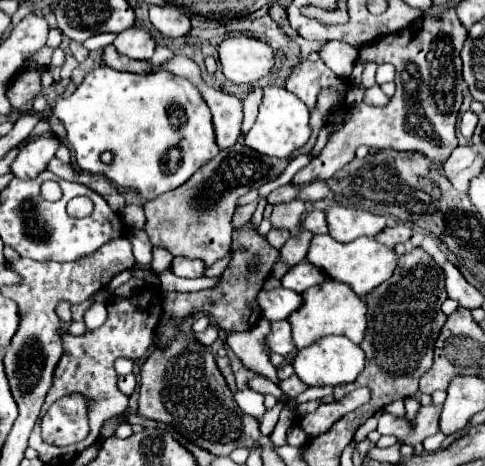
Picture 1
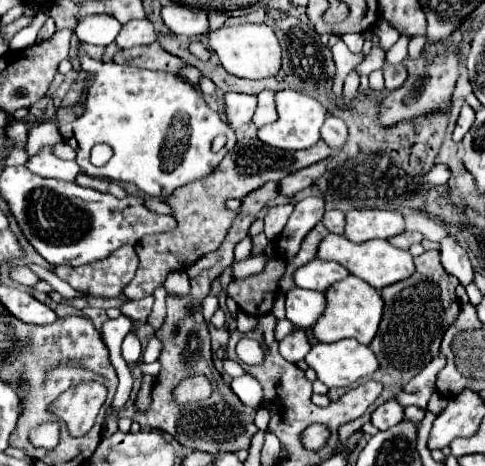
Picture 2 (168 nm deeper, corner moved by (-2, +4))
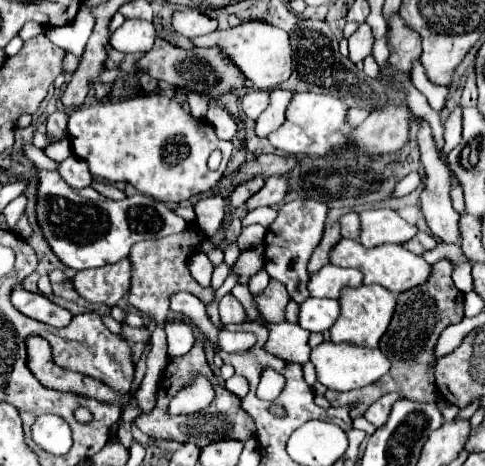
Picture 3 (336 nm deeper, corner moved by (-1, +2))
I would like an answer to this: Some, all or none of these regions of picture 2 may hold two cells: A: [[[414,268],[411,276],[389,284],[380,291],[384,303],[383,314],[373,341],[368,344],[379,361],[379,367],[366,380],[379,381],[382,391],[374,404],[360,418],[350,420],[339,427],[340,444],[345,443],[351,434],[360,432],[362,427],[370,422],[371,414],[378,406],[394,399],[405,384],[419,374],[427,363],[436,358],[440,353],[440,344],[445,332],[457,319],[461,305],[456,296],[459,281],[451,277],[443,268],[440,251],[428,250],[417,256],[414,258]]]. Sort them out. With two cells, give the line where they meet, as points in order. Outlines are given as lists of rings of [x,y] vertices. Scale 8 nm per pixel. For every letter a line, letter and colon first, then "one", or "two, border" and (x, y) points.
A: one

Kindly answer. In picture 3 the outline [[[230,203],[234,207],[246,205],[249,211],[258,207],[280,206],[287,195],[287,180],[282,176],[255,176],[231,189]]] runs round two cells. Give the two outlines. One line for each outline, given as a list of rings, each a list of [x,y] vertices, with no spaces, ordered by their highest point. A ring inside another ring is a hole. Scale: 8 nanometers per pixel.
[[[255,176],[251,177],[251,180],[242,181],[241,184],[235,185],[234,189],[231,189],[230,194],[230,203],[234,207],[243,207],[246,205],[246,201],[253,196],[255,192],[258,192],[259,188],[262,188],[262,185],[265,182],[264,176]]]
[[[284,175],[265,177],[262,188],[259,188],[258,192],[255,192],[246,201],[246,208],[252,211],[258,207],[280,206],[287,192],[287,180],[285,180]]]

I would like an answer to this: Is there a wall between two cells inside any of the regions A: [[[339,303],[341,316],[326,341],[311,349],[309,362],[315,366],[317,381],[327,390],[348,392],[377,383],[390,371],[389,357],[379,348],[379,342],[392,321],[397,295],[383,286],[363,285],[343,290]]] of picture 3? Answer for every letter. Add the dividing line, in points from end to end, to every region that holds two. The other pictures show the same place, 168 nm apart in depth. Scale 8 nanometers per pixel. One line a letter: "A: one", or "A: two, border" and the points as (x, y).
A: two, border (326, 339), (334, 342), (348, 342), (356, 345), (378, 347)

